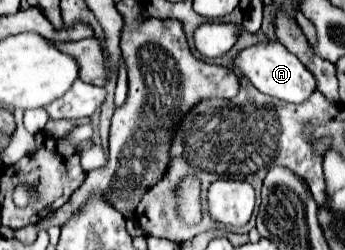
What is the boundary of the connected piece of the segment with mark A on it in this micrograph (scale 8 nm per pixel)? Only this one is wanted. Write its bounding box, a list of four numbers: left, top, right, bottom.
[233,40,315,104]

